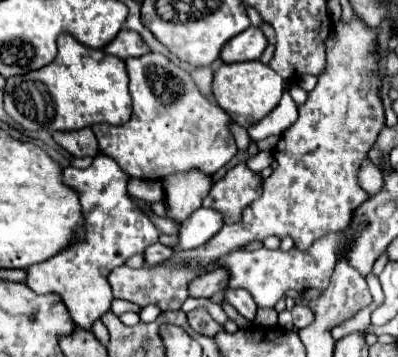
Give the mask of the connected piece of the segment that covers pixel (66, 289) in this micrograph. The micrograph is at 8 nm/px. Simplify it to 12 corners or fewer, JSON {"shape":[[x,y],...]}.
{"shape":[[97,154],[66,167],[85,240],[27,268],[91,330],[113,300],[109,272],[159,240],[127,196],[127,174]]}

